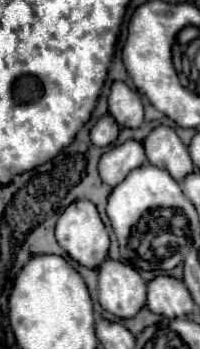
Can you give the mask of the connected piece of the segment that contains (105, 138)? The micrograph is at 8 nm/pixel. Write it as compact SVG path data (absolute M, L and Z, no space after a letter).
M105 114L91 128L91 142L95 146L109 146L111 142L117 140L117 134L119 134L119 126L115 118L111 118L111 114Z

